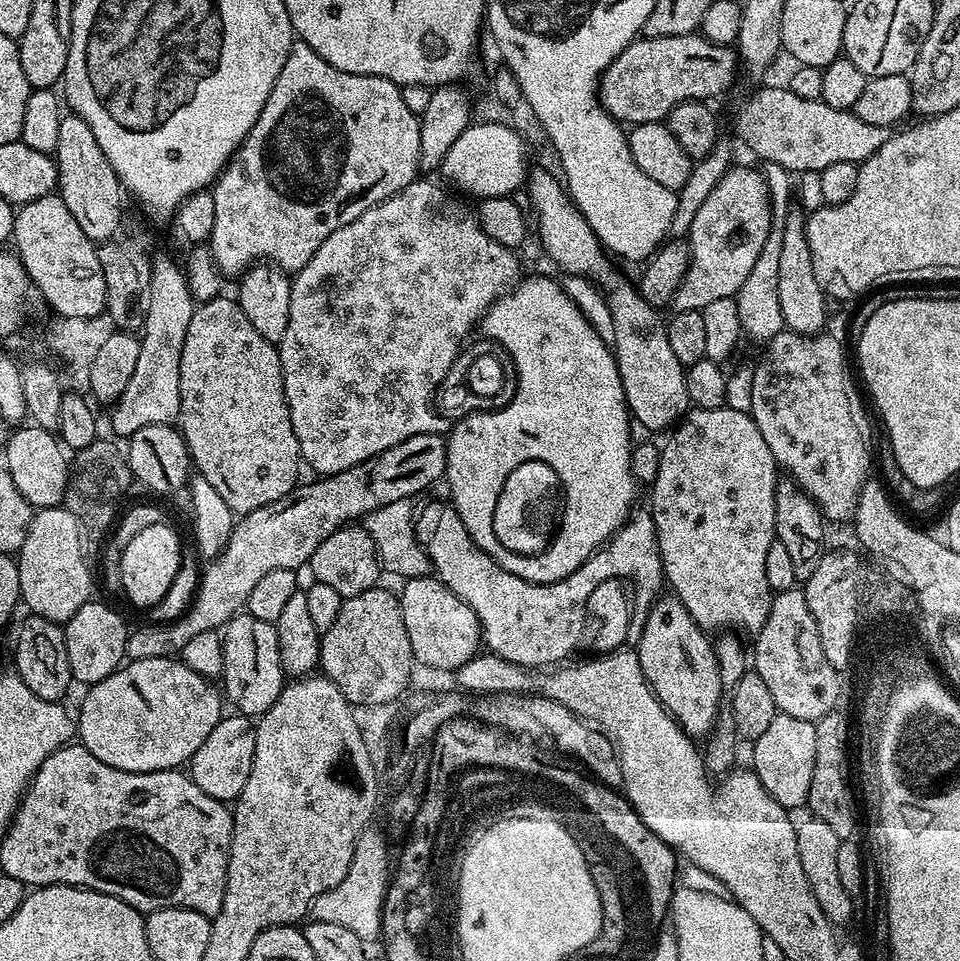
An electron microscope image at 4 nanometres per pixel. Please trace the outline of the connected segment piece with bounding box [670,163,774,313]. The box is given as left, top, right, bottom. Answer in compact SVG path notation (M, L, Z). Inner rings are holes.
M738 164L722 174L718 186L710 190L698 214L694 214L692 229L686 234L692 261L680 291L672 295L670 308L673 313L699 312L710 302L735 297L762 253L768 232L774 227L772 196L763 174L756 168Z

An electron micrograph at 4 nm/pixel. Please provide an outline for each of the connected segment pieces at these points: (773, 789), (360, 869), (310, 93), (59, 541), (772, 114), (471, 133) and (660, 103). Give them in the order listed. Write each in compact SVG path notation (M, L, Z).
M777 711L774 722L770 722L770 727L762 733L762 738L753 740L750 744L750 767L756 772L765 790L789 810L803 809L808 803L814 774L815 728L811 719Z
M373 826L365 827L360 832L356 840L355 851L352 854L351 864L349 864L343 878L333 887L325 888L312 900L309 908L309 919L322 922L336 922L346 929L354 931L354 934L365 944L376 942L380 937L381 910L384 907L384 895L386 895L387 883L390 878L388 866L388 850L383 836Z
M303 42L293 43L290 54L286 58L286 62L282 66L282 70L278 74L270 94L266 98L266 102L262 106L254 126L248 132L248 137L236 149L232 159L228 161L228 165L220 173L214 187L211 189L212 197L214 198L214 230L212 231L210 247L212 249L213 262L216 263L216 268L222 277L243 277L244 273L257 262L267 262L269 265L279 268L285 274L300 272L302 266L306 266L306 262L310 262L310 258L314 258L318 246L322 246L322 242L326 242L326 238L330 238L330 234L334 234L334 230L354 222L354 218L358 218L358 214L370 210L375 204L381 204L386 198L390 198L395 192L399 192L401 188L406 187L410 183L409 177L404 177L400 172L394 173L393 176L383 176L380 172L374 173L373 176L368 176L372 172L372 168L368 163L372 160L371 152L375 150L376 143L380 143L384 147L380 152L381 158L393 160L396 164L408 164L411 160L413 163L414 157L417 155L420 143L420 122L413 112L406 110L406 102L402 102L398 98L393 99L393 104L388 100L380 100L377 104L370 105L368 112L364 109L364 96L395 97L397 92L397 85L390 80L383 80L377 76L346 74L332 66L330 62L326 62L326 58L314 54L314 50L310 50L310 46L306 46Z
M64 506L42 508L33 515L16 565L20 579L20 599L31 615L41 616L61 626L68 623L84 604L93 599L92 572L84 561L85 545L79 522Z
M788 87L760 88L740 108L736 116L736 132L756 156L781 164L794 174L821 172L831 164L863 162L864 122L848 110L831 108L811 96L799 96Z
M484 122L470 124L458 136L458 141L450 146L440 167L440 174L454 186L472 196L481 192L500 192L504 188L517 193L525 185L526 146L521 136L504 124Z
M687 32L677 36L644 36L632 41L614 58L614 62L604 71L602 96L607 107L617 120L628 126L663 121L674 106L687 100L711 101L711 96L720 96L732 84L736 76L738 52L727 44L716 44L703 34Z

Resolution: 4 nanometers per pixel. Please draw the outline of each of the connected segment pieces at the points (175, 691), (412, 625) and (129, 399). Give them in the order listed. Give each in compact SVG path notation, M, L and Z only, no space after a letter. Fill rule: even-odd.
M155 656L154 658L142 658L141 660L128 660L127 663L111 672L106 678L102 678L102 682L91 685L85 691L88 693L85 694L84 701L80 704L80 720L78 716L79 743L83 744L86 750L90 750L90 754L94 754L94 758L98 758L98 762L106 762L106 766L114 766L118 770L126 770L127 772L166 772L179 769L189 763L193 754L202 746L202 742L206 741L210 732L214 730L216 724L221 720L221 693L217 689L216 693L208 684L211 683L205 677L199 676L194 670L190 670L190 666L186 666L183 659L180 658Z
M432 576L409 577L403 584L405 586L400 590L403 624L406 626L412 657L416 664L454 672L479 653L482 646L482 628L469 605L449 590L443 582Z
M182 272L168 282L164 296L148 298L146 318L139 337L138 366L134 366L134 374L120 399L111 405L112 428L123 438L132 435L135 428L151 424L175 425L179 421L182 342L186 342L186 326L190 326L193 311L194 301Z

